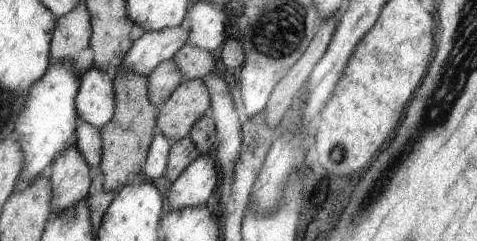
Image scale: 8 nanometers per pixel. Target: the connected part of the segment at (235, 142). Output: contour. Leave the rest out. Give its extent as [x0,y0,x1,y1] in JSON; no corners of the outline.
[205,73,243,185]

